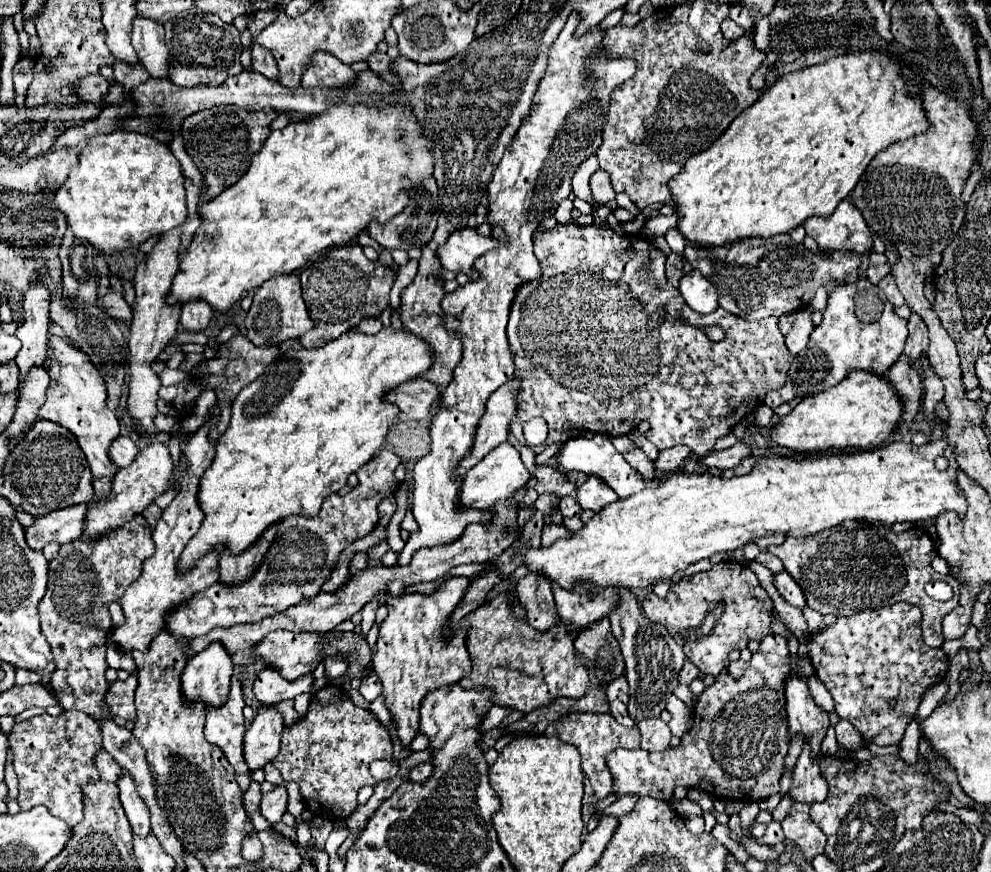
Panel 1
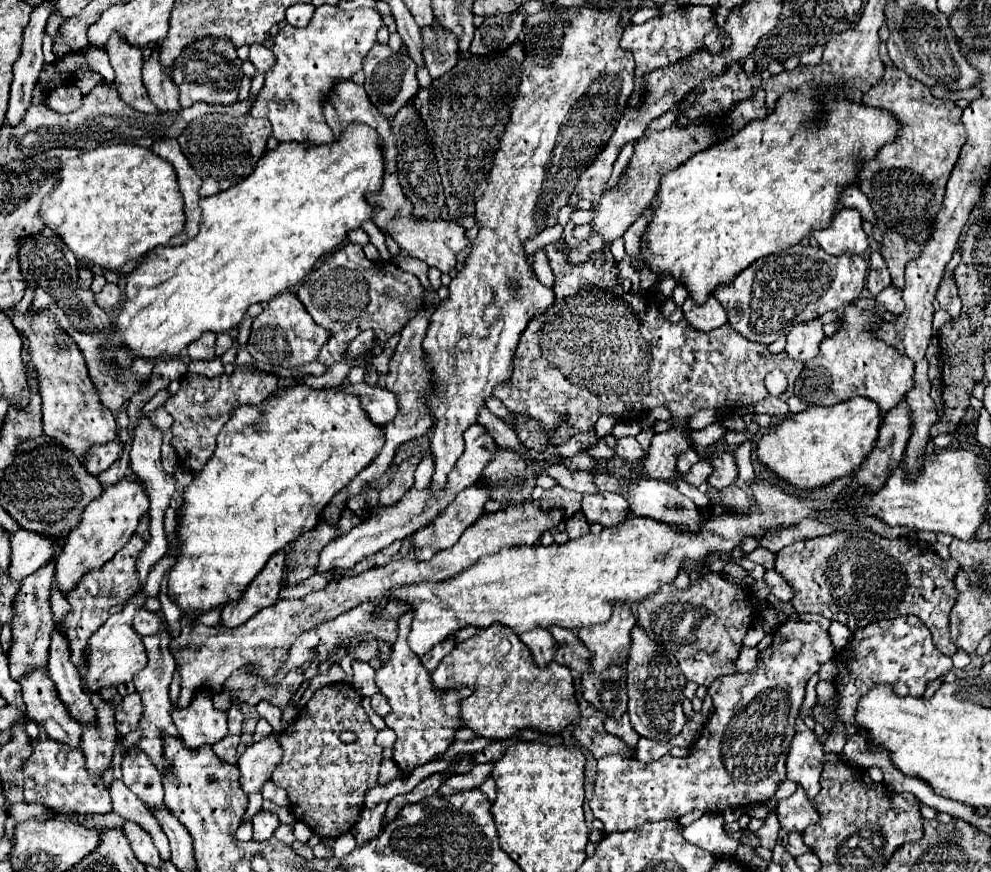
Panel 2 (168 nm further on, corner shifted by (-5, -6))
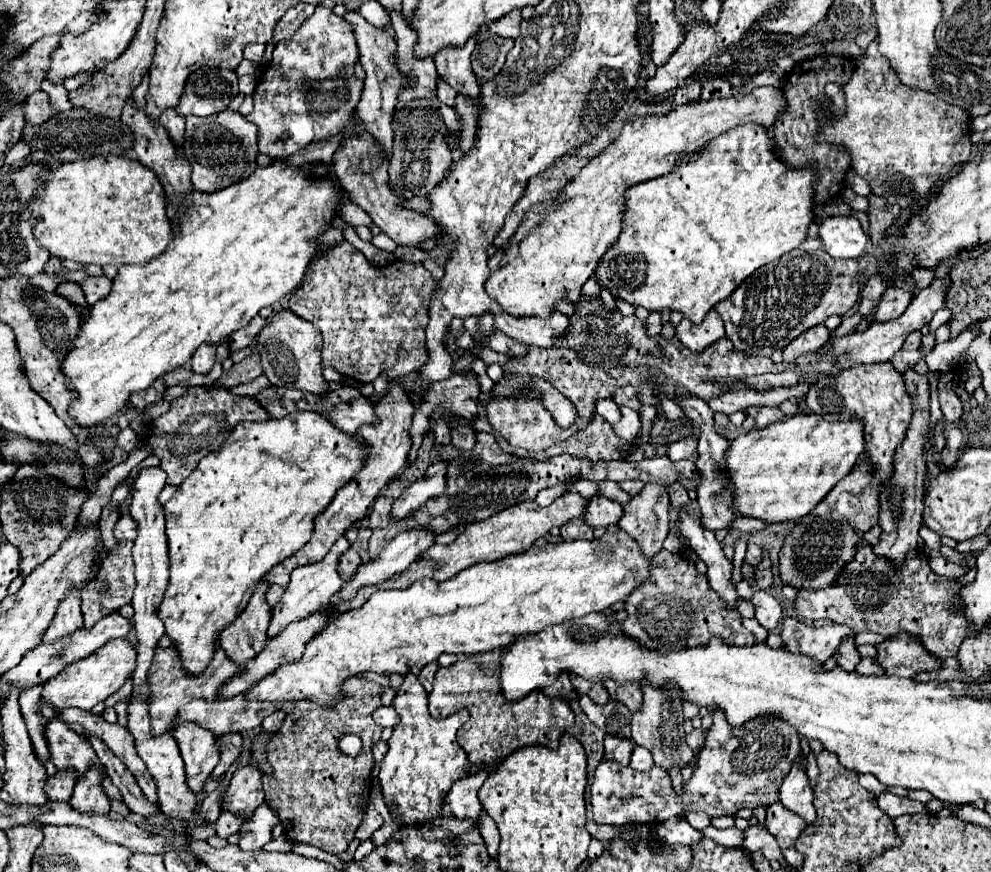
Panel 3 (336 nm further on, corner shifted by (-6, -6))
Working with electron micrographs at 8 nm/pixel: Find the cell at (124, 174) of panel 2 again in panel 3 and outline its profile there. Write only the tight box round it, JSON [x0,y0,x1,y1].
[31,155,173,267]

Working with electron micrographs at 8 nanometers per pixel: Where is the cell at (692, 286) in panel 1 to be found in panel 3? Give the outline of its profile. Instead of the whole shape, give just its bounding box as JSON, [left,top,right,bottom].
[677,309,725,351]

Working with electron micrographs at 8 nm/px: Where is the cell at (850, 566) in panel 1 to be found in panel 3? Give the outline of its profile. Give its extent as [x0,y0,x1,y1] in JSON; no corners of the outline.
[795,543,967,659]

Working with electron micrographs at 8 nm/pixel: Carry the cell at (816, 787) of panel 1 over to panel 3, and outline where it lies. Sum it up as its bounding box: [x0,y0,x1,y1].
[767,801,807,849]

